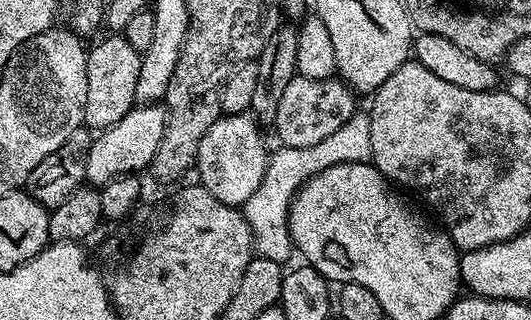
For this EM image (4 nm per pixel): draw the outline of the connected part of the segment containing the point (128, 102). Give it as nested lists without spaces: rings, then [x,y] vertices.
[[[123,35],[105,37],[97,46],[88,50],[87,59],[87,103],[84,124],[90,130],[109,129],[135,104],[135,83],[139,80],[141,54],[135,51]]]

